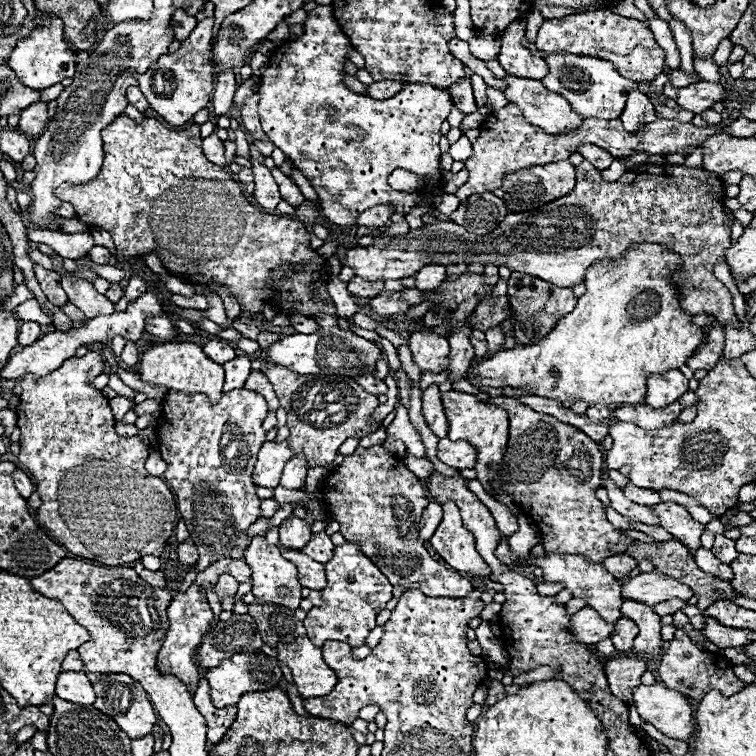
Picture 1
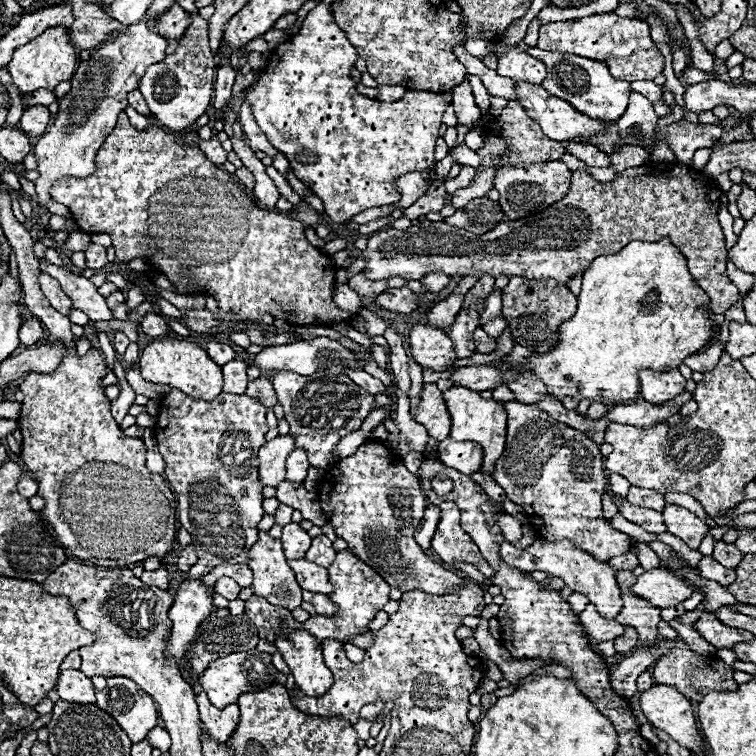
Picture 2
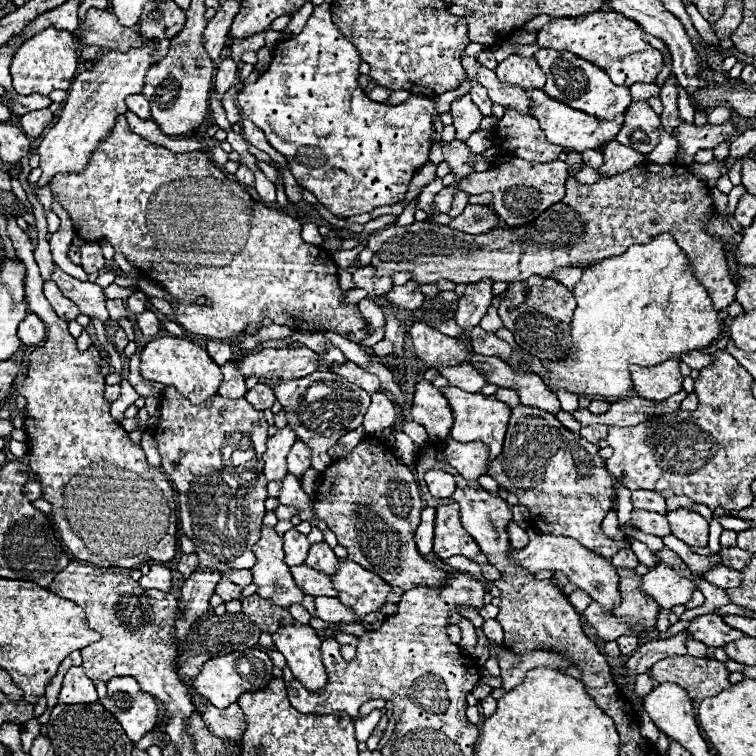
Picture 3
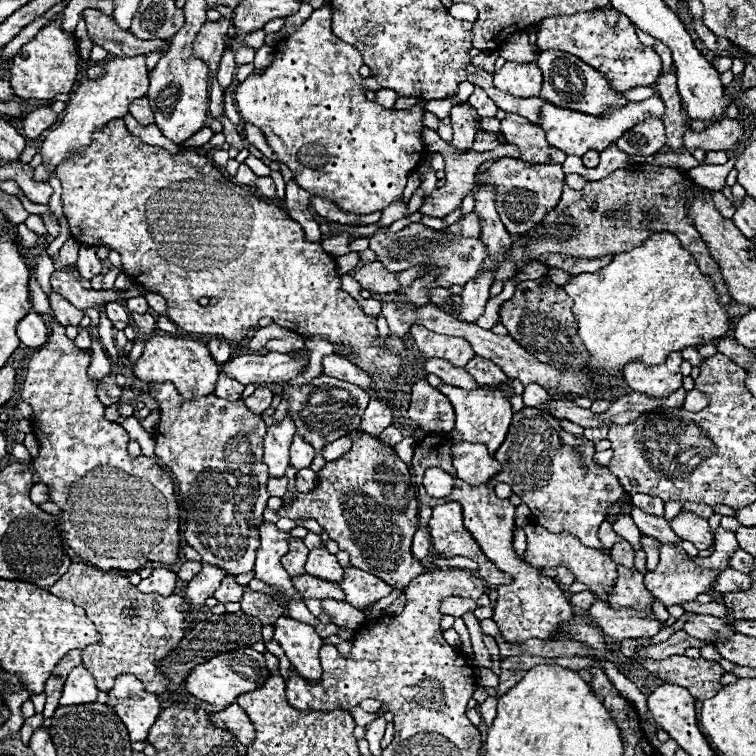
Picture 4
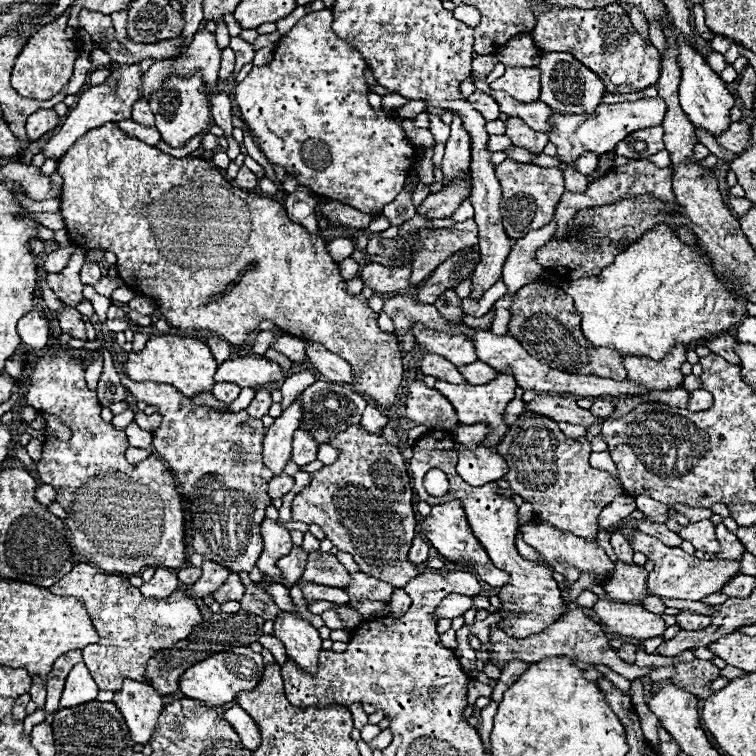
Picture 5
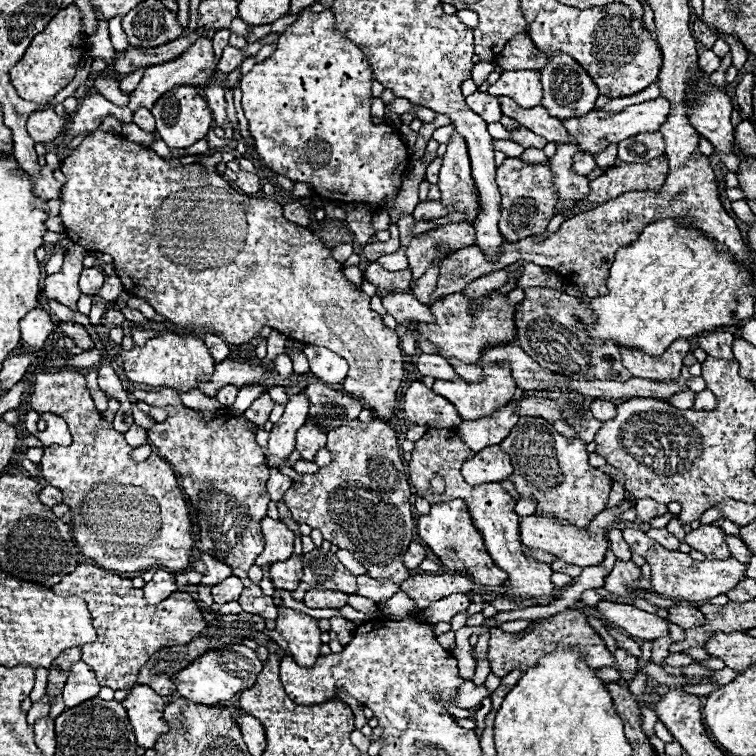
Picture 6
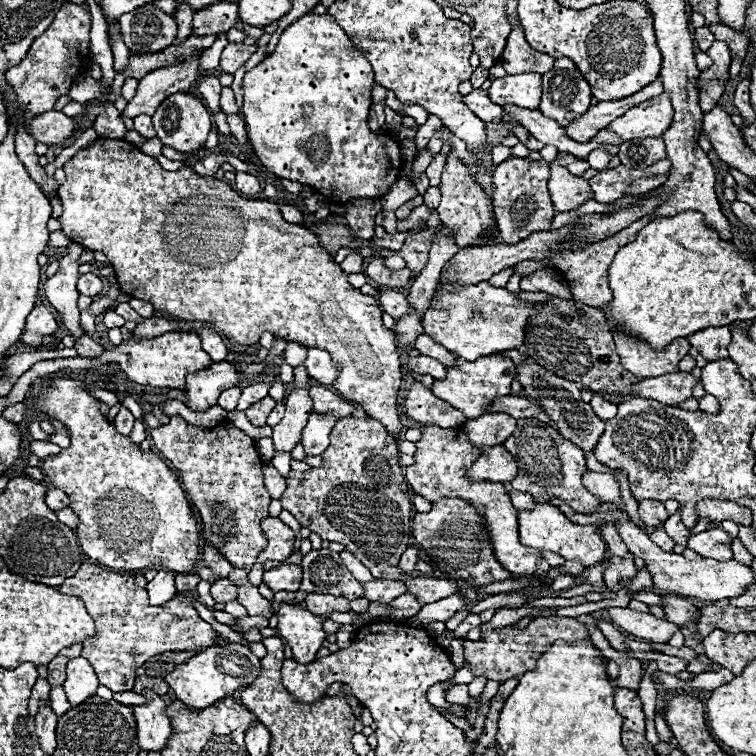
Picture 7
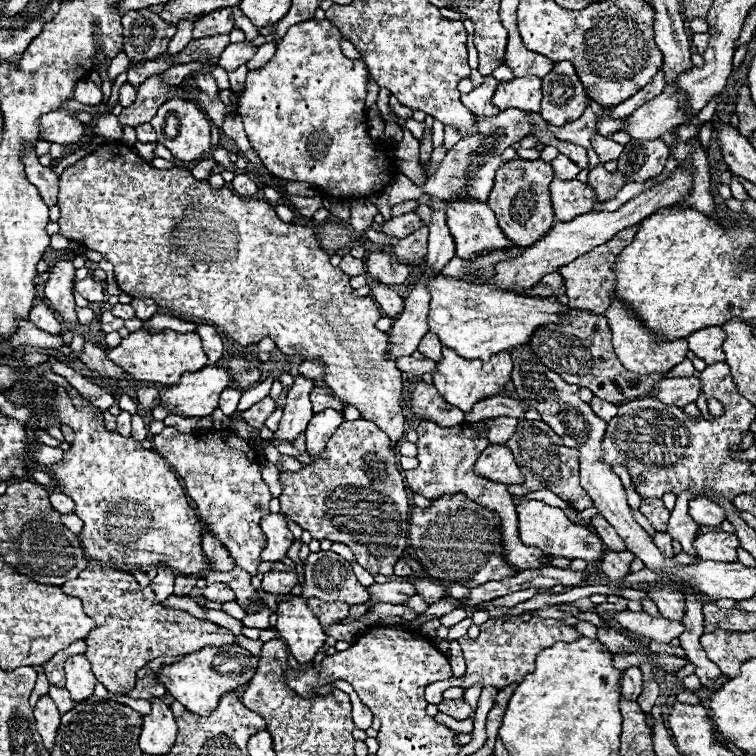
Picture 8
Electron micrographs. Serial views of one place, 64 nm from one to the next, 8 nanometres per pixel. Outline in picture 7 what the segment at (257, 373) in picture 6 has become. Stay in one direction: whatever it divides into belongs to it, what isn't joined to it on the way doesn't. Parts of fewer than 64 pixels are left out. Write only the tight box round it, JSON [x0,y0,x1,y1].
[186,362,238,412]

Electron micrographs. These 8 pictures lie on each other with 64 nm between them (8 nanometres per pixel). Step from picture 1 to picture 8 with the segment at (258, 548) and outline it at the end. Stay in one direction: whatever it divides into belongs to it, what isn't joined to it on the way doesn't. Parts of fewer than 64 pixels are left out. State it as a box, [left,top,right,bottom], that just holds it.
[260,514,294,562]

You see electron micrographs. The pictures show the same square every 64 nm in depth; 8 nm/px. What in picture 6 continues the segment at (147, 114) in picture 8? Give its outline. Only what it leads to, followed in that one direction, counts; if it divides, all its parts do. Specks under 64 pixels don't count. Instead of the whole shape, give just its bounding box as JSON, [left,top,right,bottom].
[128,36,216,112]

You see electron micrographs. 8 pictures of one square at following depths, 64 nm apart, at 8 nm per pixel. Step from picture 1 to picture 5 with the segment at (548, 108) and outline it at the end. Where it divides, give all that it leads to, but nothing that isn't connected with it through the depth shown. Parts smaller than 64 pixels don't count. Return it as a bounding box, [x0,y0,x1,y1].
[550,98,666,164]

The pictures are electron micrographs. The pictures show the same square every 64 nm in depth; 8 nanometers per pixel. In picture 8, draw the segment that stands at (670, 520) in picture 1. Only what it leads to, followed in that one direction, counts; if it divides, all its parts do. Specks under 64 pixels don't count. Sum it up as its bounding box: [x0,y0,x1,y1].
[694,532,740,562]

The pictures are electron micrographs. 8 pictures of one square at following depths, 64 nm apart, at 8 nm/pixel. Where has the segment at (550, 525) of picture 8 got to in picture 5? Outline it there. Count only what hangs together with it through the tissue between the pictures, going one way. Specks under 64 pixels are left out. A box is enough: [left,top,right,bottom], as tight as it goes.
[520,494,636,586]

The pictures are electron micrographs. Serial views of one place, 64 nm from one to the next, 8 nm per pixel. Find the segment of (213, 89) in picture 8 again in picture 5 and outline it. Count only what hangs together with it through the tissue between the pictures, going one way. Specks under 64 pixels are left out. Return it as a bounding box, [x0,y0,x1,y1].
[210,90,232,136]

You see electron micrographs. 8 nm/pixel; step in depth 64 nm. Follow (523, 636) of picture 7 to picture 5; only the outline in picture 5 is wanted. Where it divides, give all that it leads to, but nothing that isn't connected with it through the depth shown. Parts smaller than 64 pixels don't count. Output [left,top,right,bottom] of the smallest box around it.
[490,610,654,680]

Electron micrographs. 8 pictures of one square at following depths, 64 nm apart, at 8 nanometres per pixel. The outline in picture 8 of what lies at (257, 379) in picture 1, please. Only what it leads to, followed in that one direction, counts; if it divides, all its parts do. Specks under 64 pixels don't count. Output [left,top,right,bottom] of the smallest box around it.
[242,396,276,428]

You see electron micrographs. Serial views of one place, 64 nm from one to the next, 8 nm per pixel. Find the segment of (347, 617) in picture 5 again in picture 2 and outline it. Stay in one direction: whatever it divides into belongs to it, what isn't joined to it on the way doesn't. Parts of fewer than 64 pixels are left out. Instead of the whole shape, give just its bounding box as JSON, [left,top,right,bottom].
[312,594,338,616]

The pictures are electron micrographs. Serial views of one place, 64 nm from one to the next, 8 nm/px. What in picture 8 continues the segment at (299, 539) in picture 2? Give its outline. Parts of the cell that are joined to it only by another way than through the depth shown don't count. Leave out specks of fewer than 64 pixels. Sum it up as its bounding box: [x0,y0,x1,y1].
[260,572,298,596]

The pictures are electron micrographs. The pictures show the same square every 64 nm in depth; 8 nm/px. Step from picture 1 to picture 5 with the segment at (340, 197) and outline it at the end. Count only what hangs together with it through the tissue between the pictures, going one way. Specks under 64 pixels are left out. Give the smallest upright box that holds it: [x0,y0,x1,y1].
[236,10,416,214]

